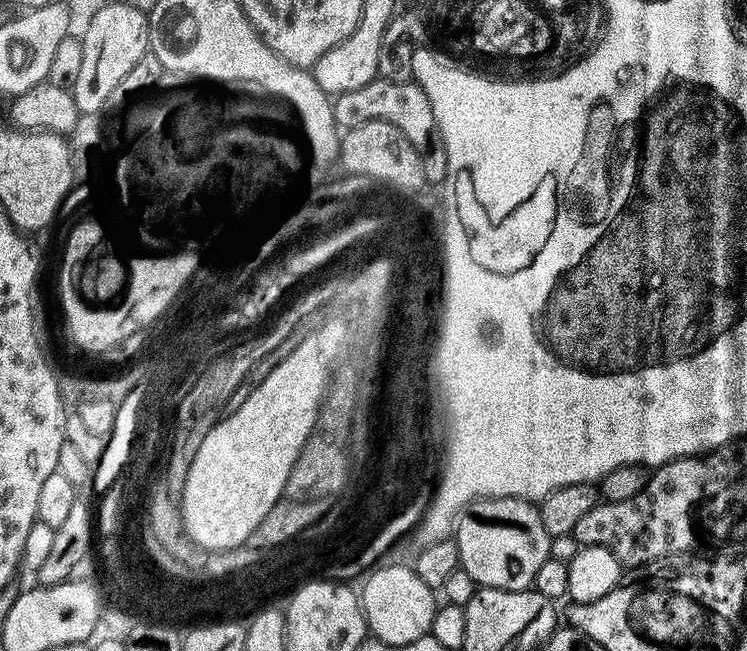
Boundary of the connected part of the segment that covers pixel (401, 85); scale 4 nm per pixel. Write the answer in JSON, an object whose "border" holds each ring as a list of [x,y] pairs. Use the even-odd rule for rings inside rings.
{"border":[[[381,78],[366,82],[358,90],[341,92],[332,101],[336,126],[341,130],[347,130],[354,126],[362,126],[362,122],[371,120],[385,120],[392,126],[398,126],[406,138],[420,155],[420,161],[424,167],[424,179],[429,185],[443,185],[447,178],[446,146],[442,134],[438,130],[438,122],[434,118],[434,106],[430,106],[430,98],[426,96],[426,90],[418,83],[408,80],[406,82],[392,82]]]}

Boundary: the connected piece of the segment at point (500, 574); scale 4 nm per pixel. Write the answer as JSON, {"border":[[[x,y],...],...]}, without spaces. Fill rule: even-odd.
{"border":[[[514,497],[481,498],[463,514],[456,517],[454,539],[460,555],[460,568],[474,578],[481,588],[501,588],[511,592],[523,592],[532,588],[534,574],[542,562],[546,562],[552,551],[552,537],[546,526],[542,526],[539,507],[533,501]]]}

